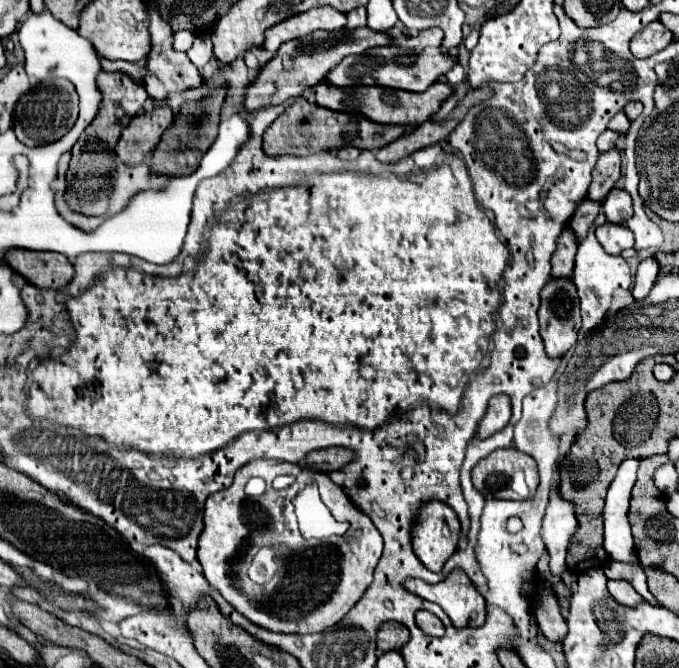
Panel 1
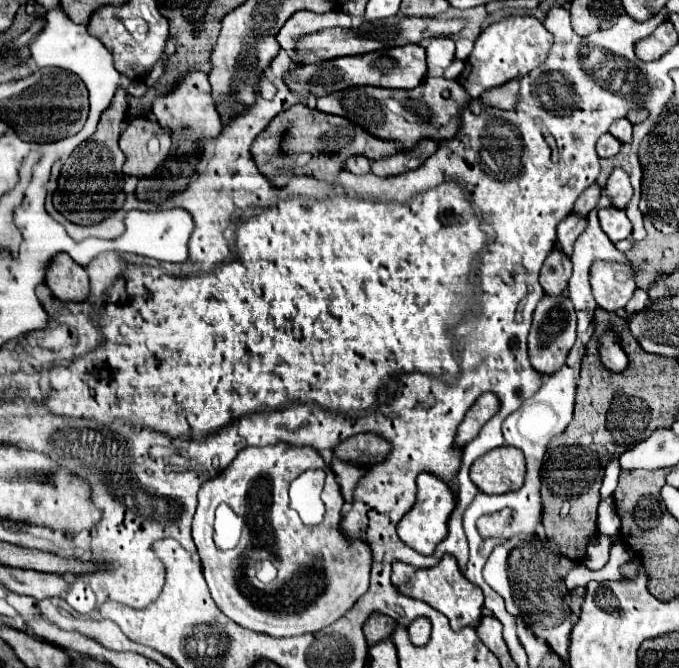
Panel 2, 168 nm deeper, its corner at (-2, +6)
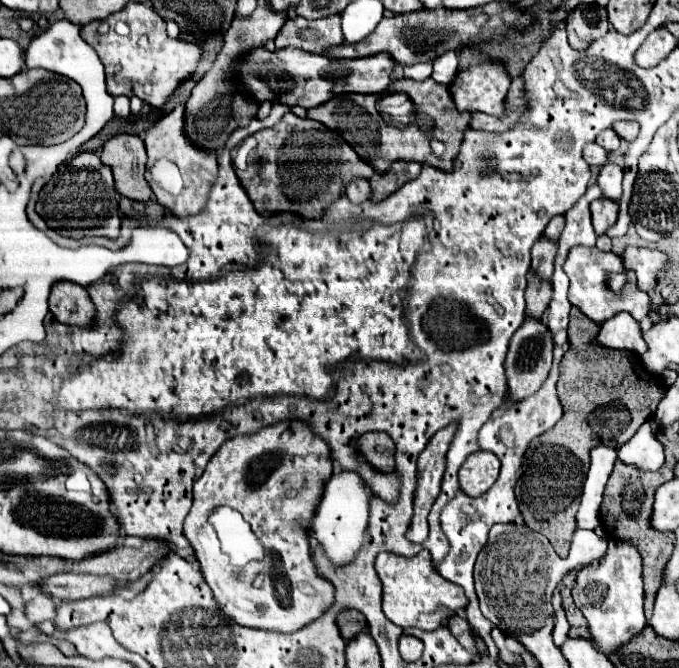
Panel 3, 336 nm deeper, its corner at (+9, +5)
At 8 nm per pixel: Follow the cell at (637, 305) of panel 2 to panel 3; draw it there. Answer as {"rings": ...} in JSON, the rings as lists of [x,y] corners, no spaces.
{"rings":[[[617,313],[605,323],[601,323],[601,331],[597,341],[611,349],[629,349],[633,353],[645,353],[645,341],[641,339],[641,327],[629,313]]]}

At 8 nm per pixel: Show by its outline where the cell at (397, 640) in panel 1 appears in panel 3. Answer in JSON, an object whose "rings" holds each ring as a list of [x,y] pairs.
{"rings":[[[347,609],[339,615],[339,631],[345,641],[351,641],[361,629],[367,629],[367,623],[365,623],[365,615],[361,615],[359,611]]]}

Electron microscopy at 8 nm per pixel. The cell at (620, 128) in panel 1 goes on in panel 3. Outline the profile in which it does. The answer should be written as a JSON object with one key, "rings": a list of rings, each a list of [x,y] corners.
{"rings":[[[605,129],[605,131],[601,131],[599,133],[599,137],[597,137],[597,143],[603,147],[603,149],[607,149],[607,151],[617,151],[619,149],[619,135],[613,131],[613,129]]]}

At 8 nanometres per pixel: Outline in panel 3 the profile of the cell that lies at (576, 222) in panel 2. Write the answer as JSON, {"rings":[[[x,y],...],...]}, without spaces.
{"rings":[[[547,237],[537,239],[537,243],[531,249],[531,269],[543,279],[551,279],[555,255],[557,255],[557,241],[551,241]]]}

